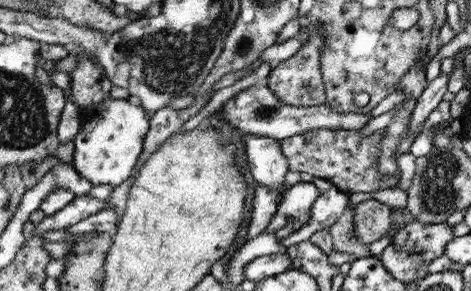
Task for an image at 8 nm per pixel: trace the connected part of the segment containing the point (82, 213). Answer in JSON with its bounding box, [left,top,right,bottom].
[34,194,110,235]

